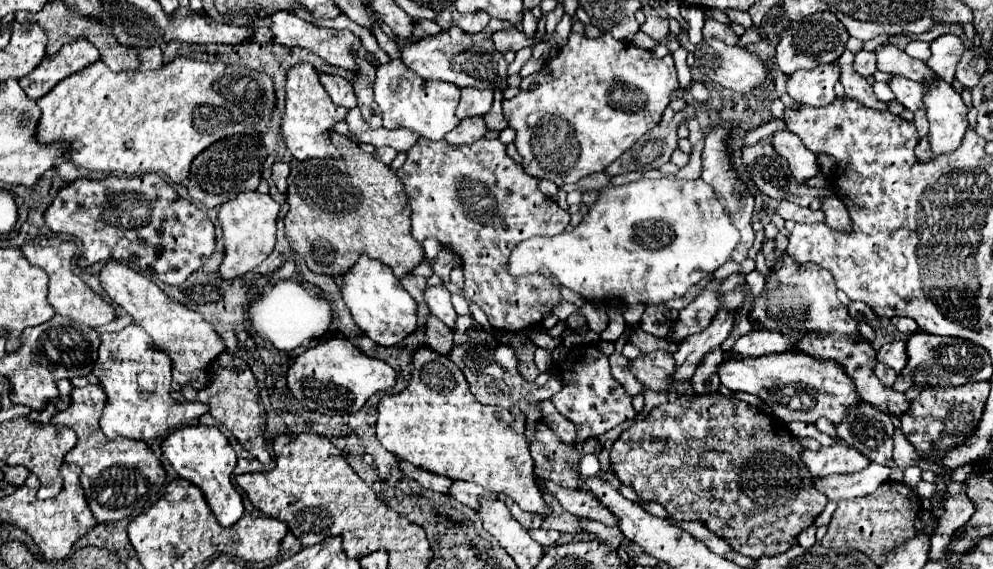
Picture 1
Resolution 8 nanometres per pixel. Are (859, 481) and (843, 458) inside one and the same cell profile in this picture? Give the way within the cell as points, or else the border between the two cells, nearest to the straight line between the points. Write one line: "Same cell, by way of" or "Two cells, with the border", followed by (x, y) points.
Two cells, with the border (813, 477), (826, 477), (831, 475), (860, 472), (860, 470), (865, 470), (871, 463)

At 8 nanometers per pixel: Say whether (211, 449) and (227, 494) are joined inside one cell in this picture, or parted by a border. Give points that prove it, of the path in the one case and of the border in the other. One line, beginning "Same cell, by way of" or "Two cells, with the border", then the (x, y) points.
Same cell, by way of (214, 464)

